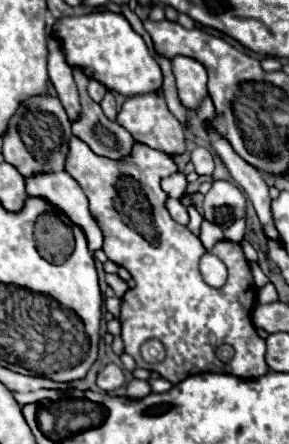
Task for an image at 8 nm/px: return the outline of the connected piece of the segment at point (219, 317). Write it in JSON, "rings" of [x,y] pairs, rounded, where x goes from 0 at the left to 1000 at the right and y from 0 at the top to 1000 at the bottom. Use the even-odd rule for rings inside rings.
{"rings":[[[246,306],[225,387],[266,405],[308,446],[308,477],[336,495],[363,550],[370,581],[439,604],[467,631],[467,649],[439,653],[419,685],[419,761],[433,793],[453,797],[481,829],[536,833],[585,860],[633,860],[647,847],[702,838],[799,833],[827,851],[889,851],[931,838],[917,815],[917,766],[903,766],[869,725],[882,680],[882,635],[862,590],[813,545],[765,541],[737,572],[785,599],[785,644],[765,653],[702,635],[689,586],[716,568],[689,536],[647,509],[612,505],[578,473],[578,432],[557,428],[557,405],[619,387],[599,351],[467,320],[453,342],[419,360],[384,360],[329,347],[280,311]],[[509,766],[564,770],[578,802],[564,820],[509,820],[488,806],[488,775]],[[799,775],[813,802],[792,820],[744,806],[744,784]]]}

